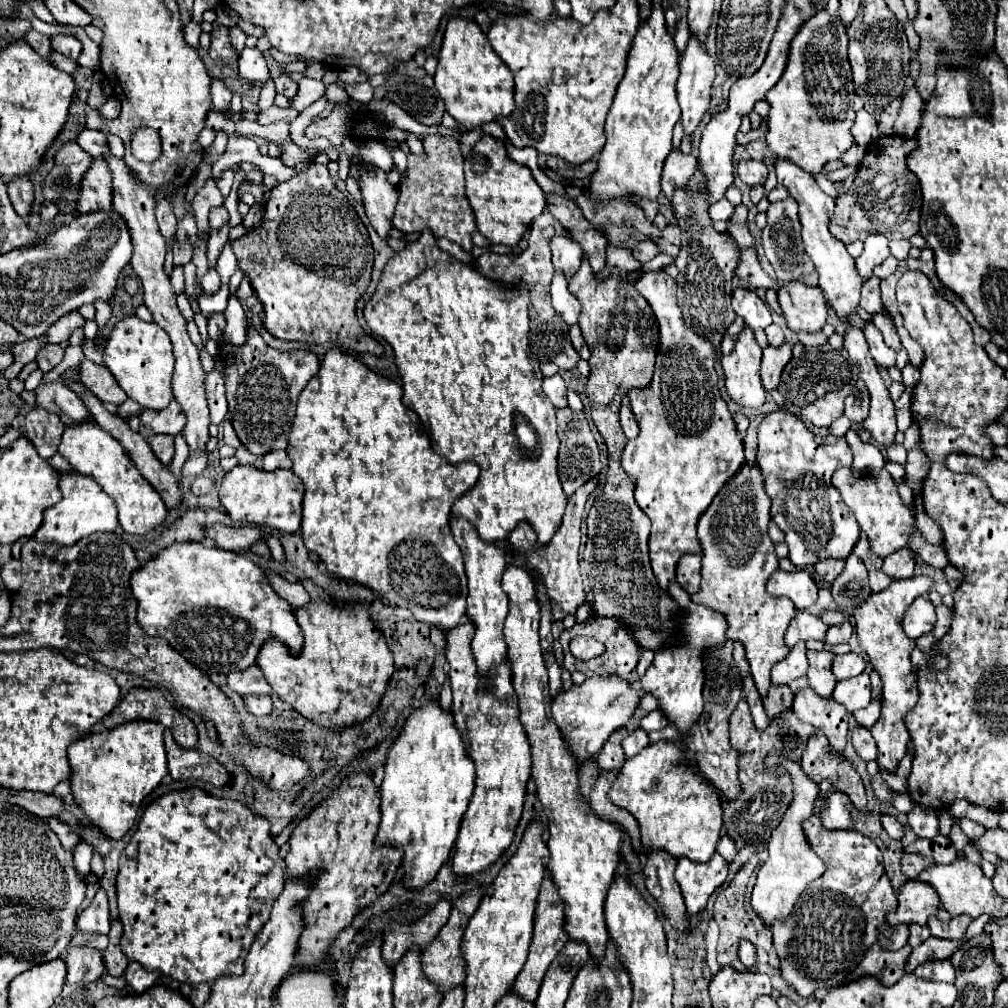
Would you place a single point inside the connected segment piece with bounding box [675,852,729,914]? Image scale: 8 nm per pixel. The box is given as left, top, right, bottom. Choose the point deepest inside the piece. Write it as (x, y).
(698, 881)

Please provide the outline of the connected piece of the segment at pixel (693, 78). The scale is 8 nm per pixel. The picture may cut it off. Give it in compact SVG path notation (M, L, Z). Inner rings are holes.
M691 36L681 54L681 74L677 80L677 100L685 134L693 134L703 114L709 110L713 80L715 60L709 56L705 44Z

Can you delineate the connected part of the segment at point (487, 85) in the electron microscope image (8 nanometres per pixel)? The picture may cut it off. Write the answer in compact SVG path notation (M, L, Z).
M451 18L443 36L439 64L435 72L435 86L445 102L445 110L467 128L481 126L499 116L513 112L513 74L497 58L497 52L489 46L487 36L481 32L475 20Z

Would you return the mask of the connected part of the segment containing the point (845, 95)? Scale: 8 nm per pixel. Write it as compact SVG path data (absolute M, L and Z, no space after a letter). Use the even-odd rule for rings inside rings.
M819 10L797 30L789 46L785 74L767 94L767 102L771 104L765 134L769 148L779 158L795 162L809 174L819 174L825 162L839 160L853 144L849 130L855 122L855 86L847 60L847 44L847 26L841 18L831 16L827 10Z

